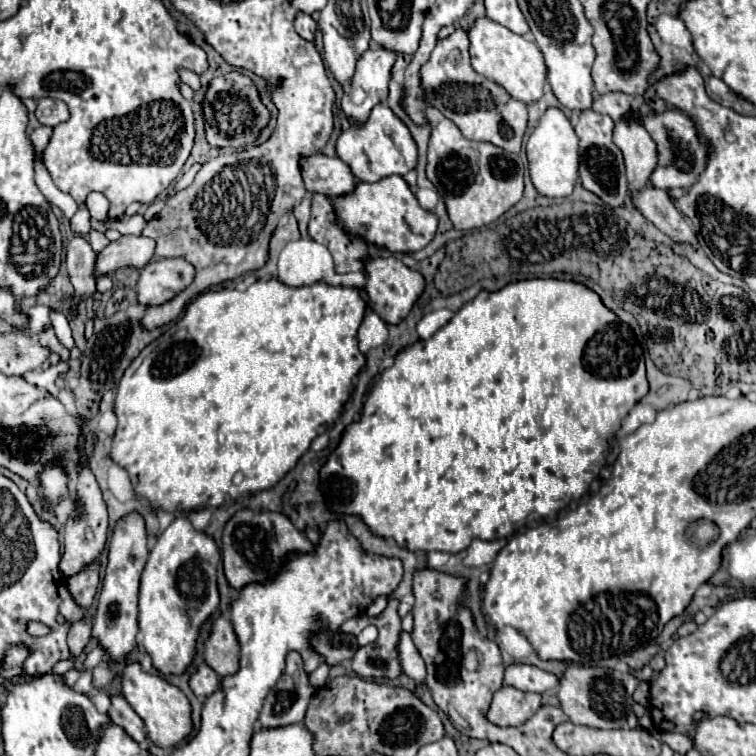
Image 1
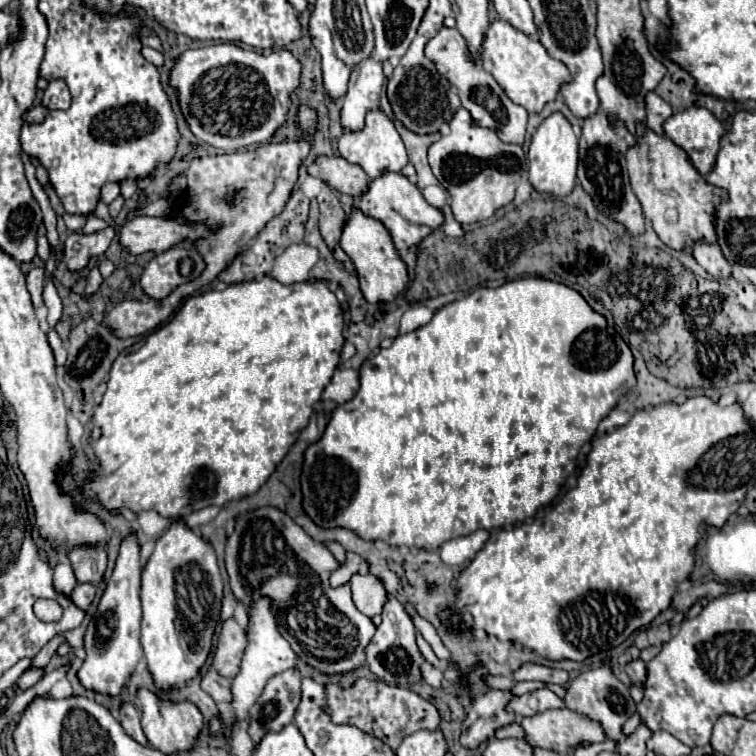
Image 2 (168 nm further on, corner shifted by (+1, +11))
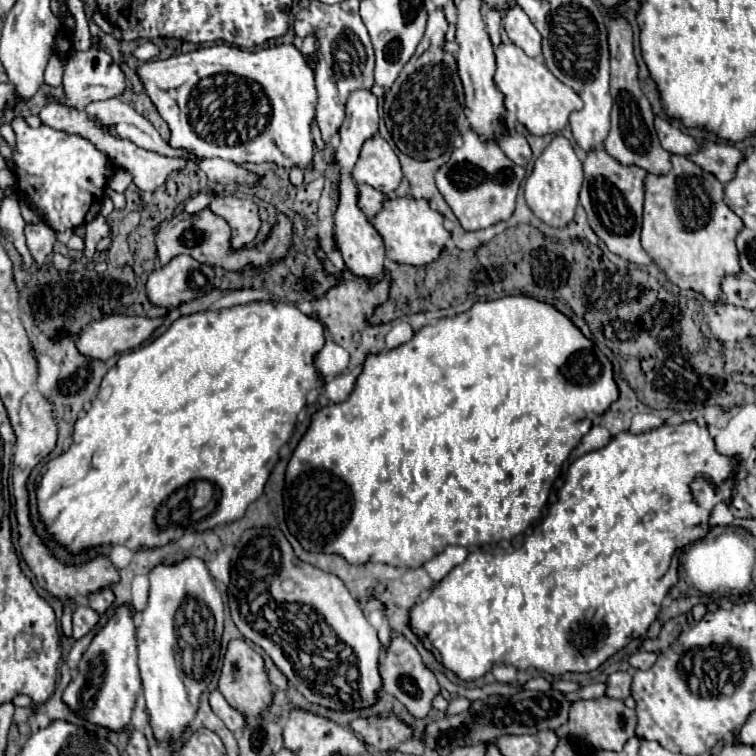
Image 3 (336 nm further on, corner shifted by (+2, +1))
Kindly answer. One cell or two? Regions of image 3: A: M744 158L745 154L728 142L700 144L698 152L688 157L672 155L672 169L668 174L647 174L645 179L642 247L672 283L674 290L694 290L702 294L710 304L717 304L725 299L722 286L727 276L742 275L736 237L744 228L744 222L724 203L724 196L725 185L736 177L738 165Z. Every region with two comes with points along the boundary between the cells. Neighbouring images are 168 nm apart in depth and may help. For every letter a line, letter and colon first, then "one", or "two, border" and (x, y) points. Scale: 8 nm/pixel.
A: two, border (687, 157), (706, 170), (725, 184)

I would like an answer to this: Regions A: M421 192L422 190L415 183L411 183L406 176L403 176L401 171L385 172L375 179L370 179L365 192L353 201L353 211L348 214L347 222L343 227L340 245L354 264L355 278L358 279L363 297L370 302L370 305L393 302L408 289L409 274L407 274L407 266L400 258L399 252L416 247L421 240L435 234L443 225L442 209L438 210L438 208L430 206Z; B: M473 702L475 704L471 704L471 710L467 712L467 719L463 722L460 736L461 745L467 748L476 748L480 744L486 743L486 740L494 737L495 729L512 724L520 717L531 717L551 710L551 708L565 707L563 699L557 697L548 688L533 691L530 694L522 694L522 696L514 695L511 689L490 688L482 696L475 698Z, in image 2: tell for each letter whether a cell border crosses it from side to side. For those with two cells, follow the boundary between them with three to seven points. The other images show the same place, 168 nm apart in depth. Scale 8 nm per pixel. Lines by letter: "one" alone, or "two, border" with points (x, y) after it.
A: two, border (353, 209), (359, 209), (366, 215), (378, 219), (388, 231), (393, 245), (398, 252)
B: two, border (516, 696), (507, 705), (507, 709), (518, 718)

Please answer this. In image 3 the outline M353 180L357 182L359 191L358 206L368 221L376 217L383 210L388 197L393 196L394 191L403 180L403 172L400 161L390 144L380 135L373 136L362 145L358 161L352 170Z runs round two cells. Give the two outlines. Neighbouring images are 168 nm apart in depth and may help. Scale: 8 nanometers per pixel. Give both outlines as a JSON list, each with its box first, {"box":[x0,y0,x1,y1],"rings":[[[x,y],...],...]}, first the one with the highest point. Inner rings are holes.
[{"box":[352,135,403,196],"rings":[[[380,135],[364,142],[352,176],[357,185],[367,184],[389,196],[393,196],[403,180],[398,156]]]},{"box":[357,184,390,221],"rings":[[[367,184],[357,185],[357,187],[359,191],[358,206],[367,216],[368,221],[372,220],[372,218],[376,217],[376,214],[383,210],[384,203],[390,196]]]}]

